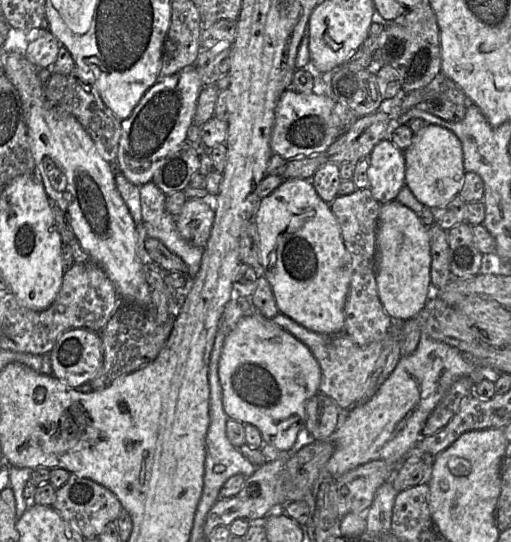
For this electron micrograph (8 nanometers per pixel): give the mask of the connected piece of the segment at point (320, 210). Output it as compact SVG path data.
M283 180L271 194L260 200L254 223L259 237L260 275L269 282L280 313L313 332L344 333L344 307L352 276L352 258L330 205L319 197L311 180Z

